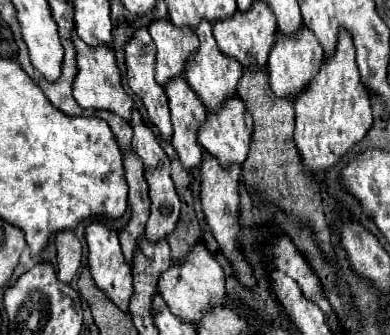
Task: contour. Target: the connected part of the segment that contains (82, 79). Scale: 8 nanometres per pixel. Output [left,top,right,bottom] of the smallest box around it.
[72,32,134,120]

